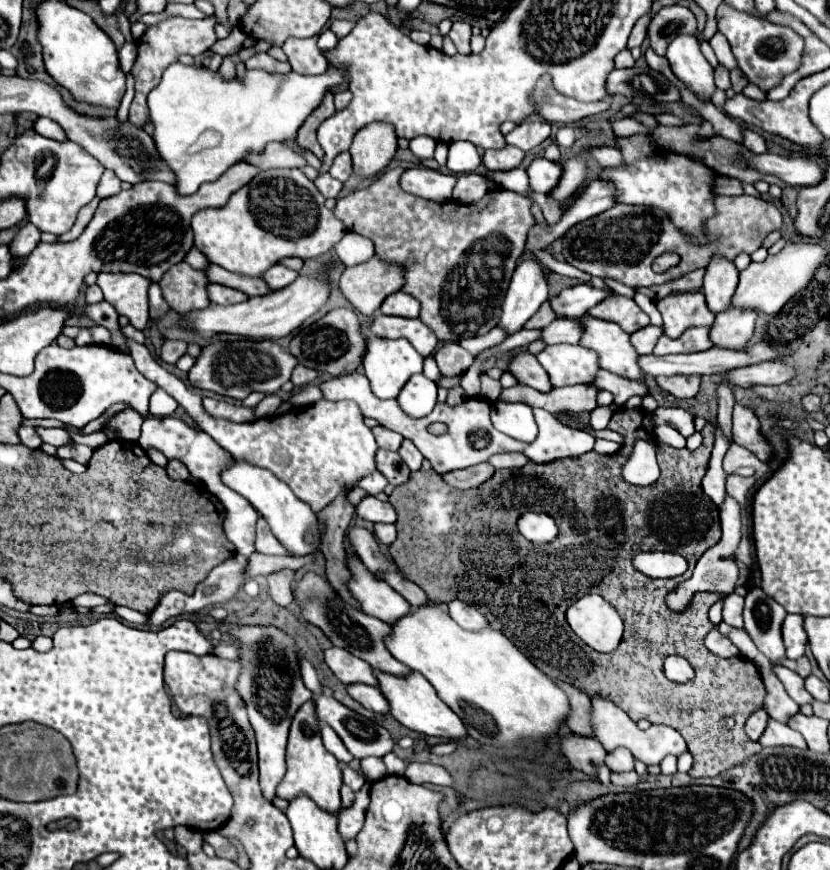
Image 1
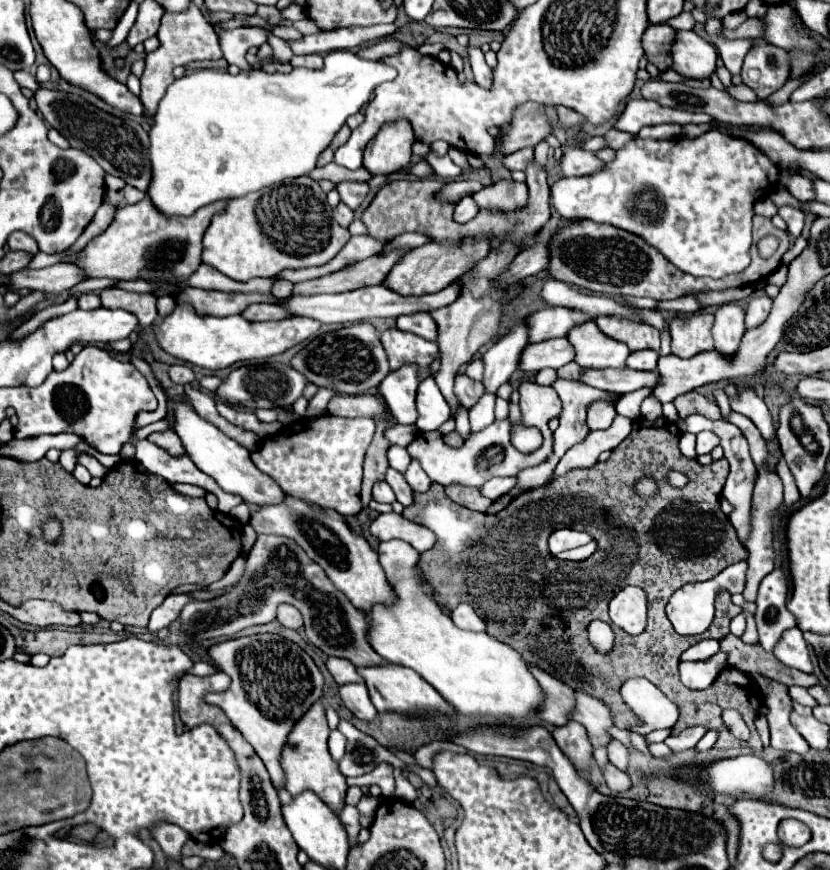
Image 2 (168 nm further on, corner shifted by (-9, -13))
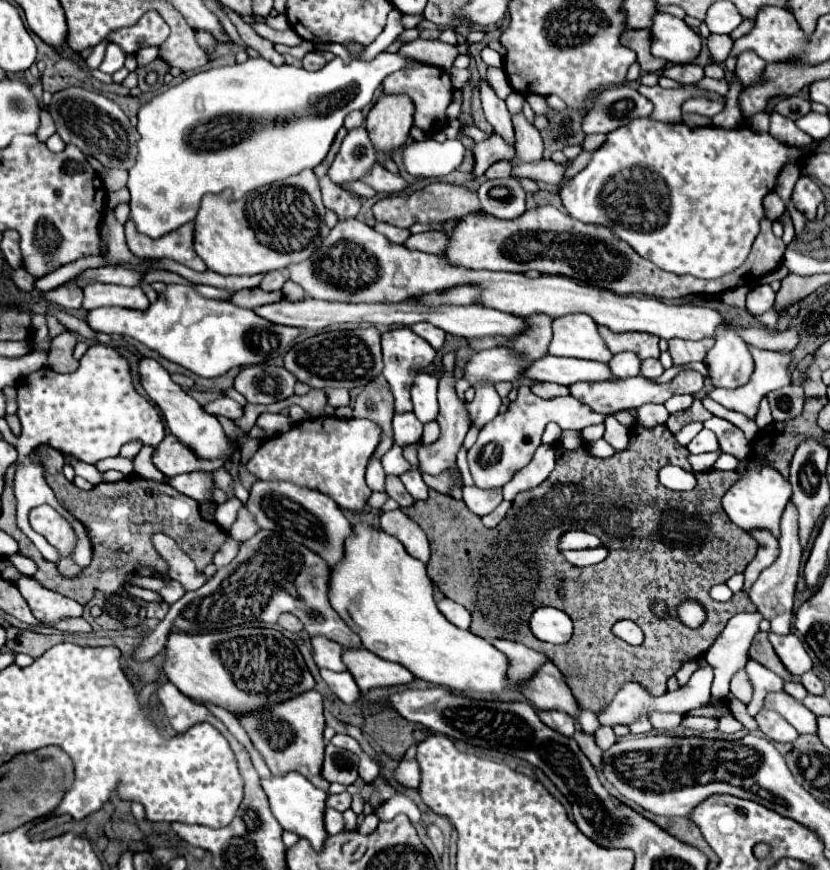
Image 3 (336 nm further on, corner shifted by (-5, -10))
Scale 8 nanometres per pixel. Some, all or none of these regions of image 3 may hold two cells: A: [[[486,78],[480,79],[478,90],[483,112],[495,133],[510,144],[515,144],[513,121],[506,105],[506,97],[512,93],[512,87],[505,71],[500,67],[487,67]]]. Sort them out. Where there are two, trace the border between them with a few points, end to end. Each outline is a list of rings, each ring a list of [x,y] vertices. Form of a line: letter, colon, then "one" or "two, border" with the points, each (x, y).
A: two, border (487, 79), (493, 90), (504, 100)

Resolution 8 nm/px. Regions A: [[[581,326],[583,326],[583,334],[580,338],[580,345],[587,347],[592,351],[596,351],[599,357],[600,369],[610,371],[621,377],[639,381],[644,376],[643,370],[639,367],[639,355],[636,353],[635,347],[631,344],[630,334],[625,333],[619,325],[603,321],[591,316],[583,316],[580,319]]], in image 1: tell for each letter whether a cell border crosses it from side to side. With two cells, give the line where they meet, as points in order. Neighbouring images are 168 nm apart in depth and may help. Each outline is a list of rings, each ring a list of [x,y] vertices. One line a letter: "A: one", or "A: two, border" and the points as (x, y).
A: one

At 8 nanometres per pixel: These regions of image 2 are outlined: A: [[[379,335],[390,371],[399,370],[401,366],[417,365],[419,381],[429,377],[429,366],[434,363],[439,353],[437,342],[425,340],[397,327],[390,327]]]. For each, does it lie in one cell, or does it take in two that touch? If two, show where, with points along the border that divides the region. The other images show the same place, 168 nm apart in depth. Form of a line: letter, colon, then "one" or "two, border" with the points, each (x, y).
A: one

